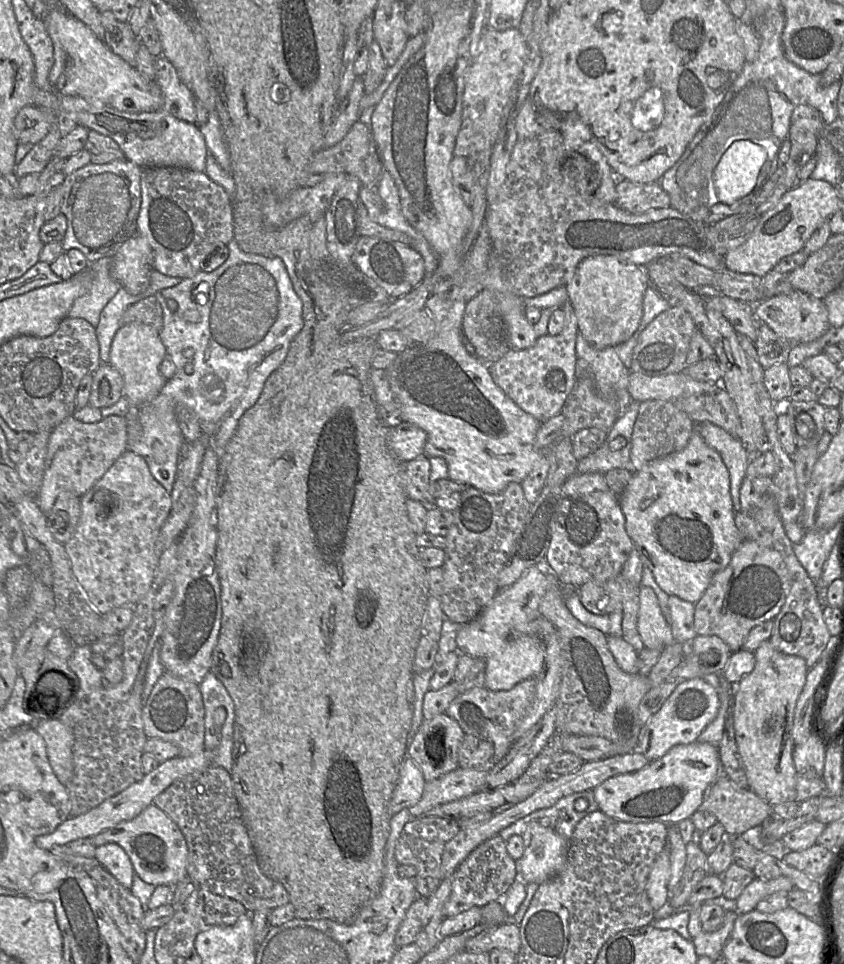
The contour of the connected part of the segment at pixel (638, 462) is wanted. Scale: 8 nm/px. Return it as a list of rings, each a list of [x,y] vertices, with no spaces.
[[[665,400],[640,402],[633,427],[630,450],[630,459],[636,471],[655,459],[683,450],[695,430],[696,424],[693,420],[671,402]]]

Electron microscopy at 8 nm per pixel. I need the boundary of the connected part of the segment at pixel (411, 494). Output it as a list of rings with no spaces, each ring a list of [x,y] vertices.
[[[422,455],[403,463],[403,465],[407,498],[425,504],[428,507],[432,506],[432,501],[428,494],[428,486],[430,483],[429,457]]]

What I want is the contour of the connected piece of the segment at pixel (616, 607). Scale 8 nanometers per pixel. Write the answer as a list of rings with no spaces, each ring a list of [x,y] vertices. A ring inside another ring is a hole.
[[[620,573],[616,577],[605,582],[589,581],[577,590],[583,606],[591,613],[596,615],[610,615],[614,612],[622,613],[622,638],[631,644],[639,653],[644,648],[637,629],[639,591],[642,585],[633,585],[626,580]]]

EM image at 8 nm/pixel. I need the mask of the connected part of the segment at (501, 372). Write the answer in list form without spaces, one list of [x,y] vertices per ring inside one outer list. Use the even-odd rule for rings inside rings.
[[[568,301],[561,308],[565,320],[558,335],[539,336],[532,347],[523,350],[511,349],[498,361],[488,365],[494,383],[522,410],[541,423],[561,413],[577,381],[577,318]]]

